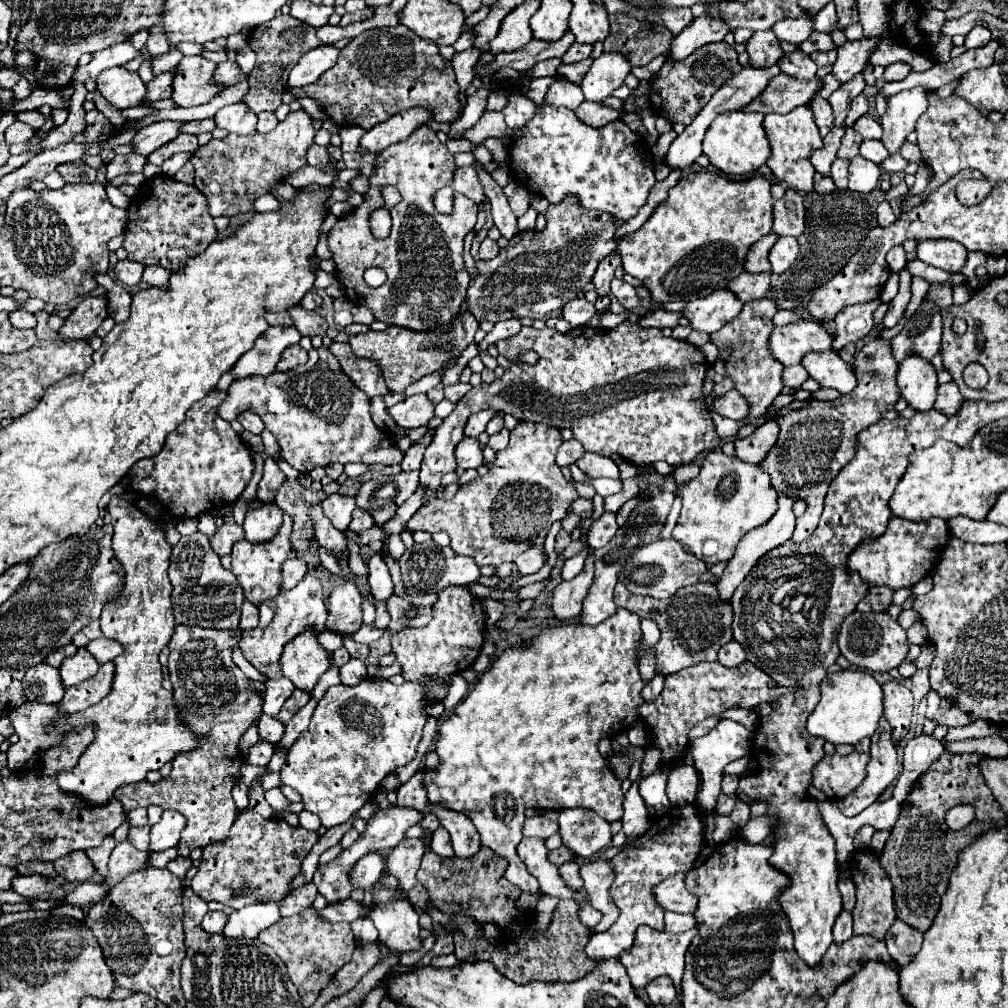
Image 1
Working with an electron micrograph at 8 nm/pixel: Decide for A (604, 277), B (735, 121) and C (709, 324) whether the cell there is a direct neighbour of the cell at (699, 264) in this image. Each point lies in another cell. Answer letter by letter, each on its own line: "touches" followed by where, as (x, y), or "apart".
A: touches (620, 257)
B: touches (732, 176)
C: touches (707, 294)

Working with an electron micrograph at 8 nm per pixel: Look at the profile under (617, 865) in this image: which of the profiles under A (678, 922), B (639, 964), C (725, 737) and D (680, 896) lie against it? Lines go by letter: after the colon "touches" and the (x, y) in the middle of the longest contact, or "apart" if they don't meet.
A: touches (664, 921)
B: touches (634, 936)
C: touches (700, 807)
D: touches (661, 882)

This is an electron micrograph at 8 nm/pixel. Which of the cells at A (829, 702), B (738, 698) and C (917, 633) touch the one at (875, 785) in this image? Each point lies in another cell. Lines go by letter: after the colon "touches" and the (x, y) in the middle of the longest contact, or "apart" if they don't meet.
A: touches (876, 727)
B: apart
C: apart

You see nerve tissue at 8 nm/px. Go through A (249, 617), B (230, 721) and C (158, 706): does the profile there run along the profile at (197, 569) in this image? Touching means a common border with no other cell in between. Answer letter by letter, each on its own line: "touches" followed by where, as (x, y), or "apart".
A: touches (240, 612)
B: touches (194, 625)
C: touches (171, 586)

